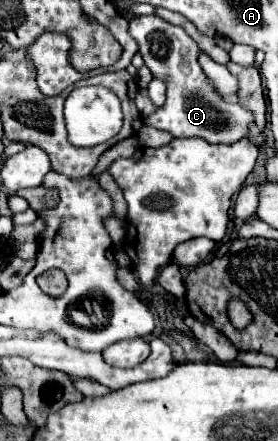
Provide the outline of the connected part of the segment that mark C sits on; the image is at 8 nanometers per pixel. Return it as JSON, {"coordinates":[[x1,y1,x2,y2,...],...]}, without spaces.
{"coordinates":[[133,16,129,20,129,34,139,44,139,52,153,78,167,86,165,104,153,112,145,124,165,130,175,138,203,138,209,144,235,144,249,136,249,126,255,122,253,114,245,110,245,106,229,104,217,94,197,62,201,54,197,42,187,36,183,28,169,24,159,16]]}

